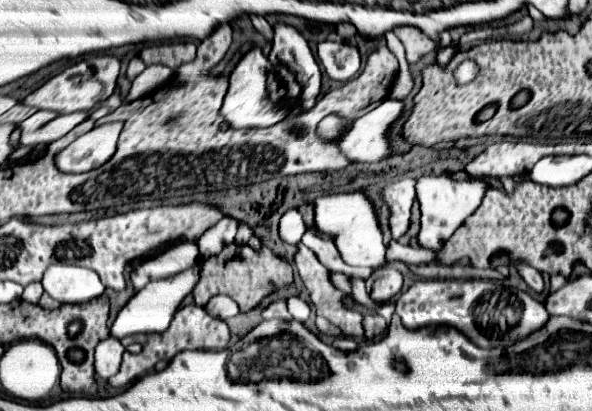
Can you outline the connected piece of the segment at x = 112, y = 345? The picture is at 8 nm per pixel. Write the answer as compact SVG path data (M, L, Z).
M108 336L106 340L102 340L96 346L96 360L94 360L98 376L104 378L104 380L114 376L118 372L118 368L120 368L122 354L124 354L124 346L120 344L118 338Z

